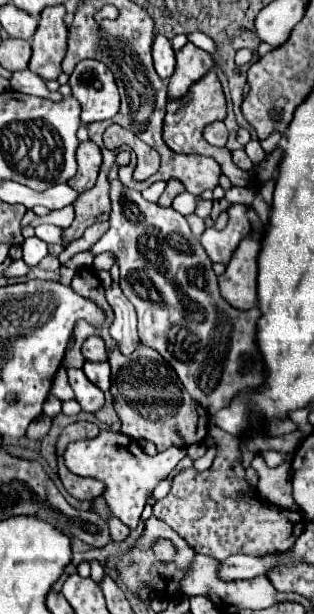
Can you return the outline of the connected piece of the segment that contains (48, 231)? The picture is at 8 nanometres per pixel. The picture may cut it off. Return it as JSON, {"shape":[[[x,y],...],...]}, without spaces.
{"shape":[[[41,224],[35,228],[35,236],[47,244],[59,244],[61,234],[63,234],[63,230],[59,226],[53,226],[53,224]]]}

